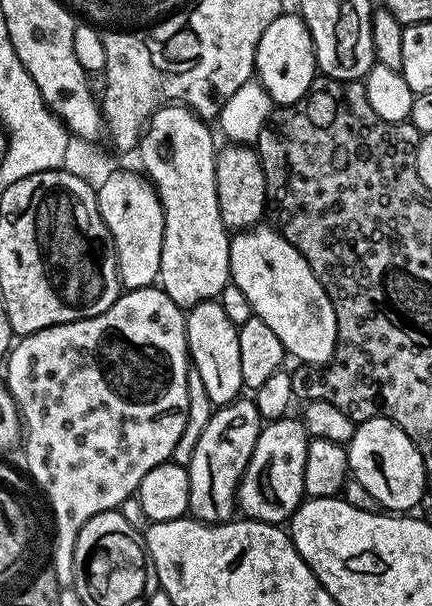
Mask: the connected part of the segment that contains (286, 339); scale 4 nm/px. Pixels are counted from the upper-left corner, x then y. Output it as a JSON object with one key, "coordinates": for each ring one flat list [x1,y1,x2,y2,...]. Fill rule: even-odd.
{"coordinates":[[261,223,250,229,242,229,231,234,228,242,230,251,230,281,246,295,253,314,278,335,285,354,297,357,297,362,308,367,323,367,332,360,336,346,336,316,334,307,314,271,302,259,302,255,271,224]]}

